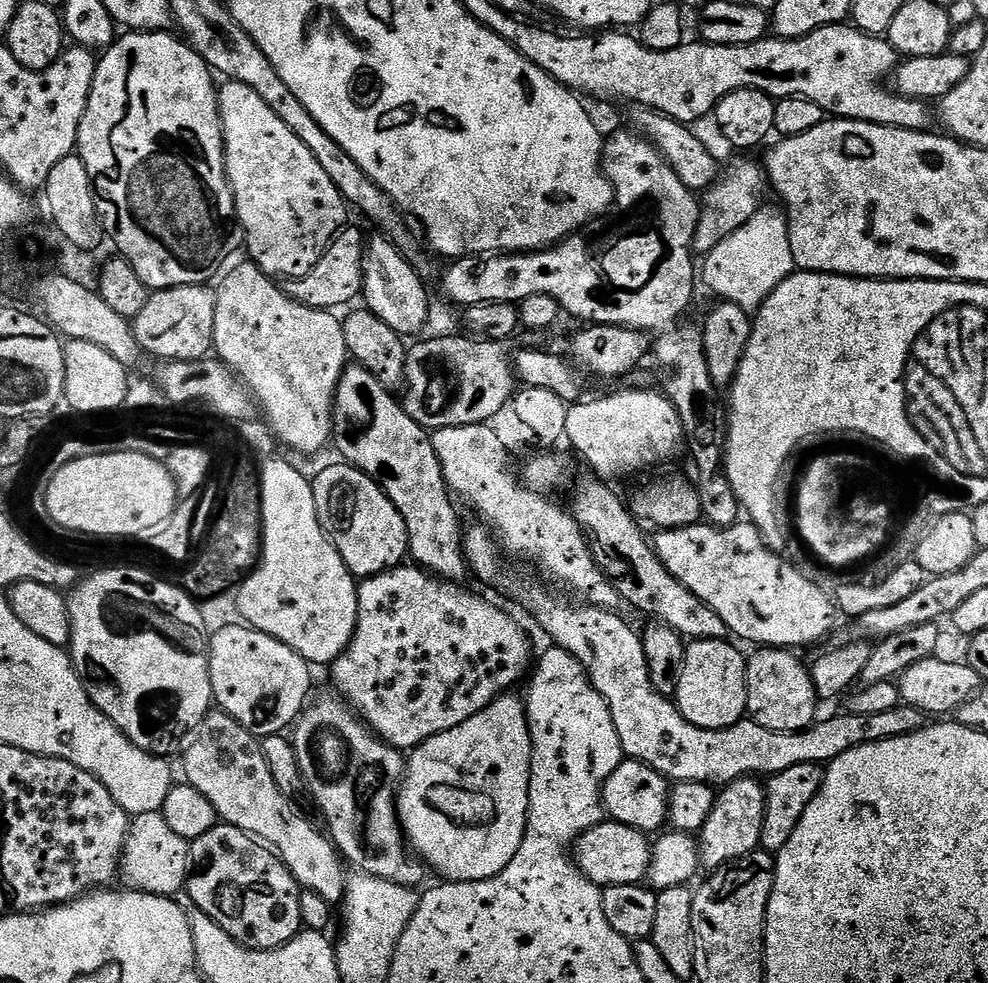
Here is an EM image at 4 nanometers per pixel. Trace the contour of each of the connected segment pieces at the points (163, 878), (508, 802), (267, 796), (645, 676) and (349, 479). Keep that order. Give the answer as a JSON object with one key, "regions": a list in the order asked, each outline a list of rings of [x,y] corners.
{"regions":[[[[161,811],[133,817],[124,844],[120,871],[121,879],[124,878],[127,887],[172,898],[185,889],[190,871],[191,845],[170,828]]],[[[505,694],[500,696],[486,710],[474,714],[474,718],[466,718],[462,726],[454,726],[454,730],[446,730],[434,734],[426,742],[411,749],[406,760],[404,779],[401,783],[396,798],[396,813],[400,815],[400,826],[404,830],[404,839],[410,845],[411,851],[429,869],[432,868],[448,882],[459,882],[461,880],[485,880],[494,878],[494,874],[502,874],[510,862],[514,862],[514,854],[518,854],[518,846],[522,846],[522,838],[528,829],[528,799],[530,798],[530,770],[532,769],[532,735],[528,725],[528,710],[523,699],[520,700],[516,694]]],[[[219,710],[209,712],[207,718],[200,723],[191,737],[192,745],[184,752],[184,776],[187,783],[192,784],[206,798],[210,798],[210,806],[214,806],[217,817],[223,823],[234,826],[238,830],[248,832],[257,840],[268,845],[280,861],[290,870],[290,874],[300,885],[320,895],[328,905],[336,906],[343,901],[344,891],[348,888],[349,877],[344,876],[345,861],[336,850],[335,844],[323,831],[320,832],[299,812],[297,805],[288,800],[282,790],[274,782],[274,774],[270,774],[270,766],[266,766],[263,743],[251,732],[241,726],[230,714]]],[[[476,522],[472,529],[464,532],[464,556],[473,577],[477,576],[482,583],[493,584],[506,595],[513,596],[540,623],[541,630],[552,639],[549,641],[555,647],[578,658],[594,690],[598,690],[610,706],[625,757],[650,765],[654,771],[667,776],[669,781],[723,786],[735,780],[790,770],[790,766],[799,764],[824,766],[846,754],[846,750],[854,750],[870,742],[902,738],[925,727],[925,713],[902,702],[894,710],[886,710],[886,714],[843,714],[829,720],[821,719],[802,732],[766,730],[751,718],[741,720],[733,728],[721,728],[719,732],[699,728],[680,713],[669,697],[654,690],[641,633],[635,632],[619,616],[619,611],[559,600],[543,579],[523,576],[518,569],[511,568],[516,566],[509,563],[495,535],[483,523]]],[[[347,462],[332,464],[312,480],[318,522],[353,577],[367,578],[401,567],[409,555],[406,522],[376,481]]]]}

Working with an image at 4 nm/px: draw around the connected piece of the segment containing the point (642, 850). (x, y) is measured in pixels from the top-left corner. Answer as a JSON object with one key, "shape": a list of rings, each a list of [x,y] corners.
{"shape":[[[611,818],[583,832],[574,845],[576,867],[582,870],[582,874],[586,874],[586,878],[590,878],[590,882],[600,885],[601,889],[623,884],[639,885],[647,881],[651,861],[652,844],[649,837]]]}

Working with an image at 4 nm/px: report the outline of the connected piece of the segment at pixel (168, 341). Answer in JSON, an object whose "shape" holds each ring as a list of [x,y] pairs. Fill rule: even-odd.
{"shape":[[[187,284],[177,288],[161,288],[148,297],[146,307],[131,321],[138,346],[149,357],[157,356],[160,362],[170,360],[203,360],[214,348],[214,310],[216,294],[208,284]]]}

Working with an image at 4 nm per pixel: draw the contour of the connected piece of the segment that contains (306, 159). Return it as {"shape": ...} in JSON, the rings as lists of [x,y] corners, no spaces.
{"shape":[[[235,82],[219,85],[220,121],[224,131],[224,161],[228,171],[228,181],[232,187],[232,197],[236,203],[238,228],[244,231],[248,243],[251,263],[257,264],[262,271],[273,278],[296,280],[299,276],[310,274],[328,248],[328,243],[336,233],[349,223],[350,205],[344,195],[334,186],[326,175],[326,170],[318,163],[318,158],[310,154],[306,142],[250,90],[250,86]]]}

